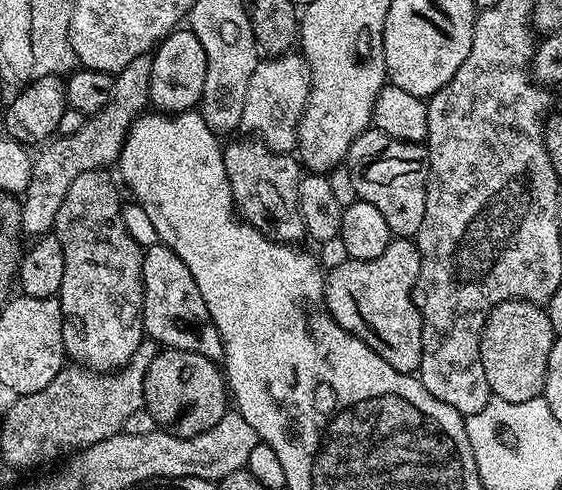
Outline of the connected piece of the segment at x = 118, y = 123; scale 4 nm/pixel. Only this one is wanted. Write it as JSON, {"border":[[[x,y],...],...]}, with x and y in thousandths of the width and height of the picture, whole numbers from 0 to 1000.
{"border":[[[270,108],[240,114],[226,139],[205,153],[198,204],[190,204],[176,229],[157,235],[141,269],[96,280],[68,304],[75,306],[57,324],[55,367],[48,367],[48,384],[37,404],[39,480],[60,488],[89,476],[98,457],[98,441],[105,441],[112,406],[119,402],[119,384],[126,384],[130,369],[139,359],[148,359],[148,351],[194,343],[199,331],[203,337],[214,324],[233,253],[267,222],[270,137]]]}

